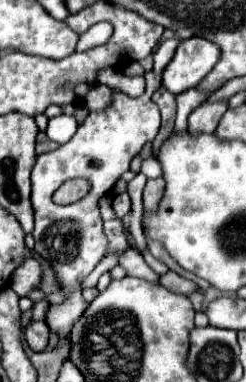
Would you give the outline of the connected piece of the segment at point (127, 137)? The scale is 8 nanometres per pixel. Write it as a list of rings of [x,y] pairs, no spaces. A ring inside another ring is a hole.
[[[168,39],[158,45],[154,53],[154,69],[146,73],[148,87],[142,97],[134,99],[120,91],[114,91],[112,105],[106,111],[90,113],[68,143],[36,157],[32,177],[30,177],[32,179],[32,209],[34,209],[32,237],[36,241],[34,253],[40,257],[46,257],[46,261],[56,271],[60,291],[66,295],[62,303],[50,305],[46,311],[46,325],[50,333],[58,335],[58,343],[64,343],[68,339],[68,333],[72,331],[76,321],[84,315],[84,309],[88,309],[90,305],[82,297],[82,291],[80,291],[82,281],[110,253],[108,239],[102,229],[98,199],[104,197],[120,179],[120,175],[128,171],[132,157],[148,141],[156,137],[160,129],[160,111],[158,111],[158,105],[152,103],[152,93],[160,87],[162,73],[166,65],[172,61],[178,43],[180,39]],[[76,177],[82,177],[90,183],[88,195],[72,205],[56,205],[52,201],[56,187],[64,183],[66,179],[76,179]]]

